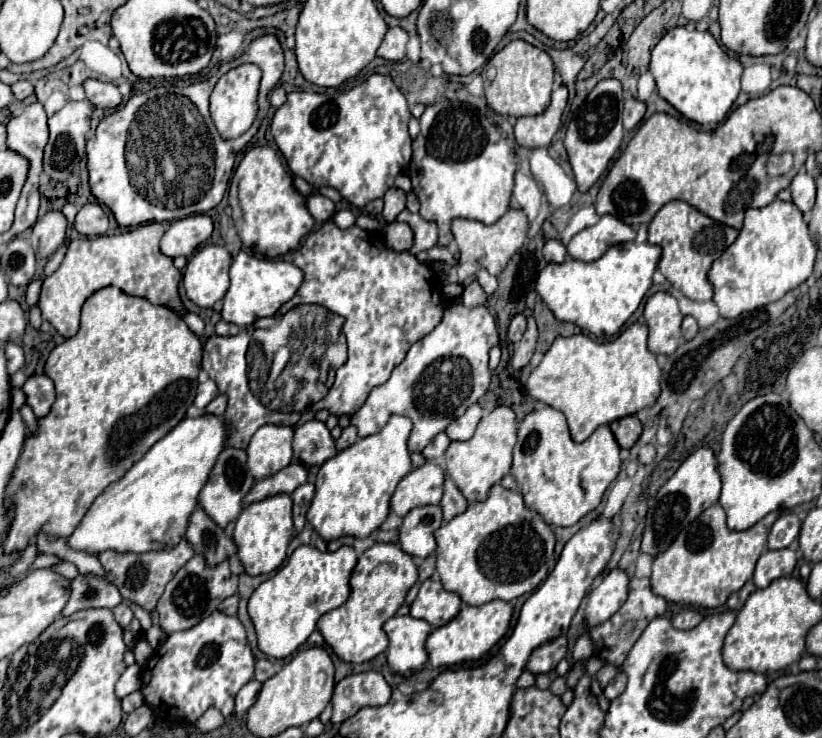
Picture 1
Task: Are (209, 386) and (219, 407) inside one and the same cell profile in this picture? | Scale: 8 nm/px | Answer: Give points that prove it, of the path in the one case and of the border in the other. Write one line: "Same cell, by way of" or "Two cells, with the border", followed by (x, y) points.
Two cells, with the border (203, 410), (208, 406), (208, 403), (210, 403), (212, 399), (215, 399), (217, 397), (217, 394), (219, 393)

